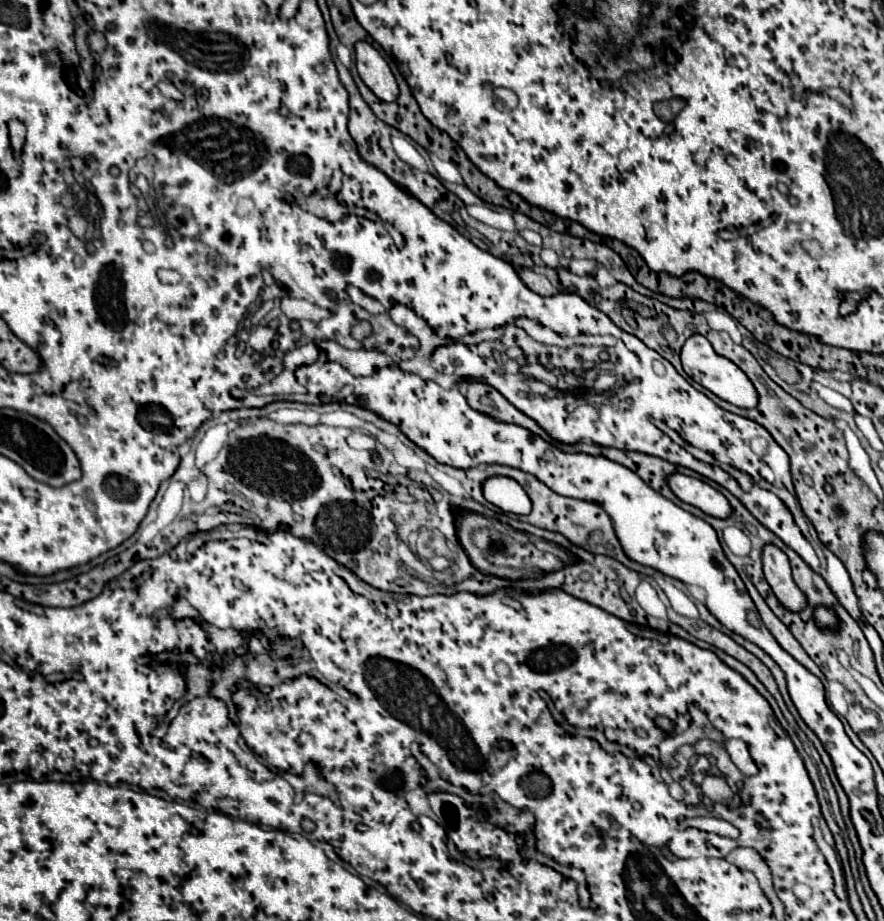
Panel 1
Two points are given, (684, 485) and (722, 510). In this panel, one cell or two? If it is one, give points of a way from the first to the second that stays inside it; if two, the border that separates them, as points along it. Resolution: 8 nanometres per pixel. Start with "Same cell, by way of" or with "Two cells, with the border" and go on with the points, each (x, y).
Same cell, by way of (702, 494), (719, 508)

